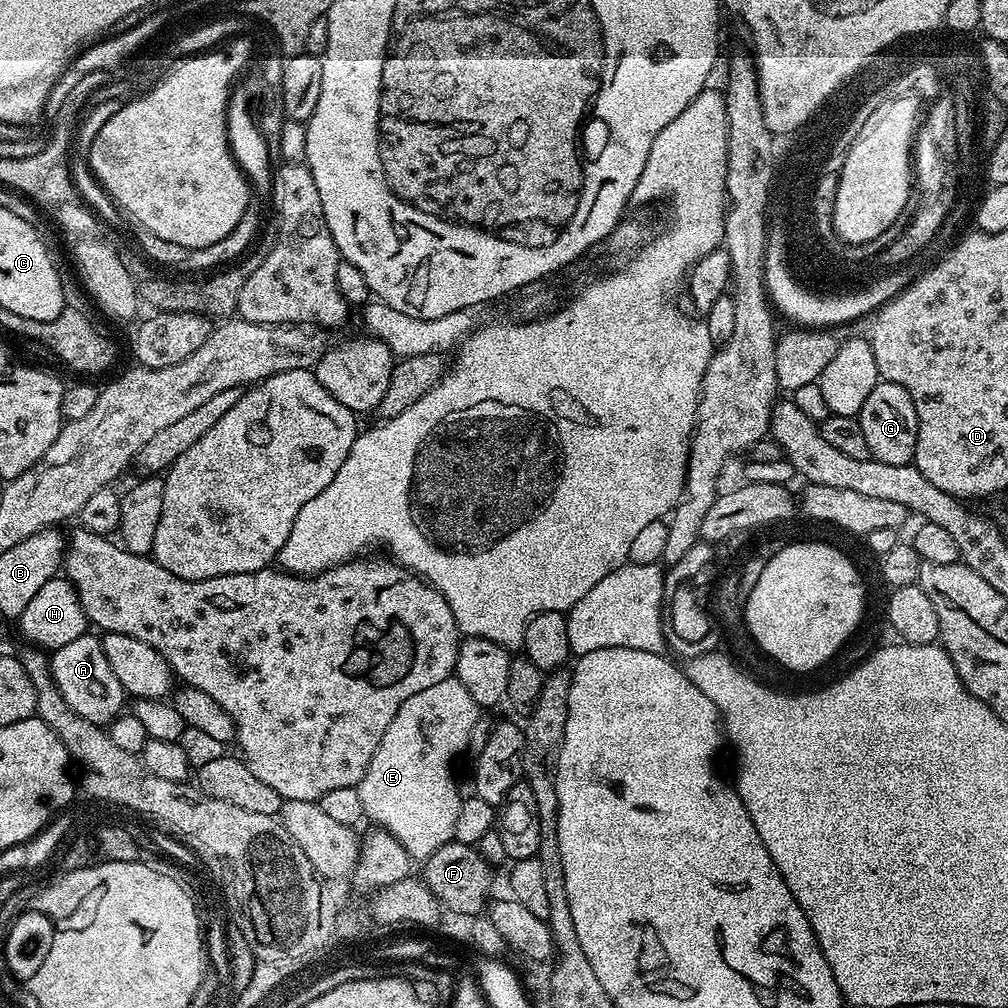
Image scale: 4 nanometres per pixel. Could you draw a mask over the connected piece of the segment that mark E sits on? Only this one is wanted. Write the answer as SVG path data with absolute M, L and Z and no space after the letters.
M449 678L437 682L427 690L418 690L418 694L406 698L402 706L398 706L398 714L394 714L394 722L386 726L386 734L382 734L382 742L378 742L378 750L374 750L374 758L370 758L370 766L366 766L366 774L358 785L358 798L362 798L365 817L373 825L385 828L402 846L406 846L408 855L413 861L427 860L434 850L446 846L454 839L454 822L458 822L458 810L462 793L456 789L456 780L452 777L452 763L456 755L474 740L474 726L481 723L482 710L470 698L470 690L462 686L462 682Z

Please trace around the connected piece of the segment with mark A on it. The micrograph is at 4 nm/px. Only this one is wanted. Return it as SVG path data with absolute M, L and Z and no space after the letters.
M92 635L79 636L74 642L66 642L66 646L55 649L50 656L50 667L56 689L66 698L66 706L90 722L107 726L121 715L126 693L122 682L118 682L118 674L114 674L110 662L106 662L101 637Z

